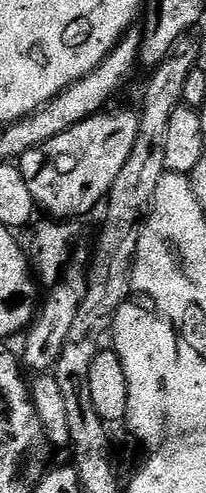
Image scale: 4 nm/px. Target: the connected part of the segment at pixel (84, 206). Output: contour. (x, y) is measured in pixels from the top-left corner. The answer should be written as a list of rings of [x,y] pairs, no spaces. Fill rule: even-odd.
[[[136,108],[125,109],[122,113],[109,112],[102,111],[96,117],[83,119],[83,123],[63,131],[63,135],[55,135],[55,139],[47,139],[47,143],[20,157],[19,168],[26,180],[27,191],[31,191],[34,206],[45,212],[42,214],[53,219],[85,217],[108,198],[115,179],[119,179],[119,171],[123,171],[127,158],[131,156],[131,147],[135,147],[135,135],[139,135],[139,113]]]

